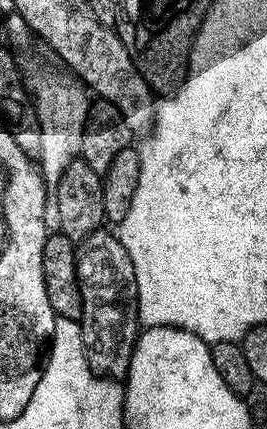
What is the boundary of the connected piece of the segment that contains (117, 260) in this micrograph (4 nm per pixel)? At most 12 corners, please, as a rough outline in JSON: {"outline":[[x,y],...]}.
{"outline":[[120,239],[80,241],[85,357],[106,378],[129,374],[137,283]]}

